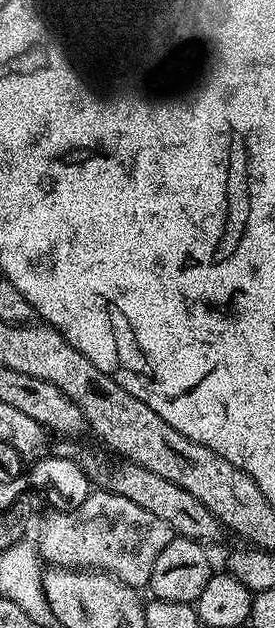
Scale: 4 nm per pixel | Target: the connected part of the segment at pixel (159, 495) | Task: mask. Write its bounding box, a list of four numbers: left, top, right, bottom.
[110,462,226,545]

